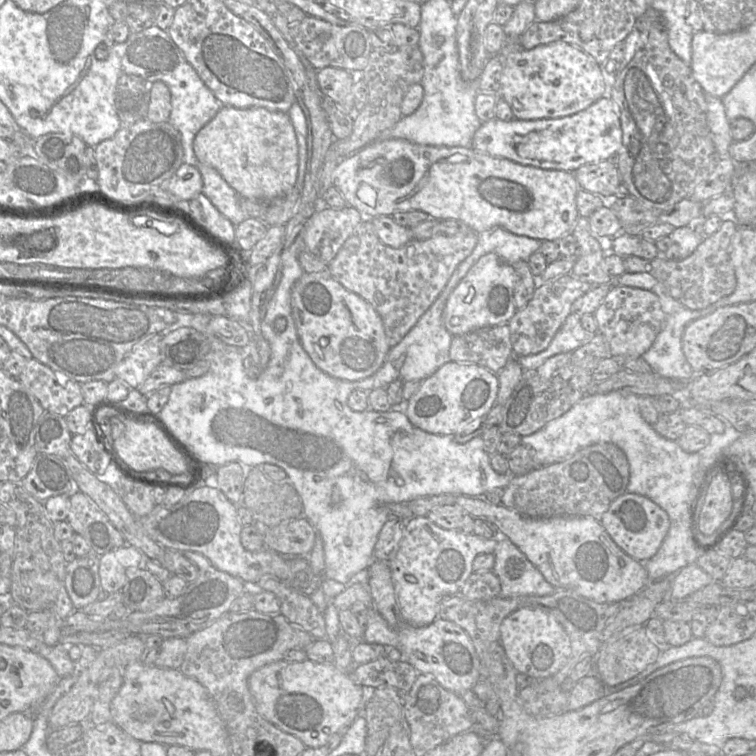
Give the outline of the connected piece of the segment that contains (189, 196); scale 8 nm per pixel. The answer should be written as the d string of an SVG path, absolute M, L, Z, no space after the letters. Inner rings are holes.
M182 163L175 174L160 187L181 200L190 201L203 192L203 179L195 166Z

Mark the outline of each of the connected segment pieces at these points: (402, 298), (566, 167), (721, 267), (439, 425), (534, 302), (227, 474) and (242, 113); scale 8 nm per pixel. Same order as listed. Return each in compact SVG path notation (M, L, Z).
M362 221L329 262L330 274L347 290L365 299L382 319L390 347L396 346L414 327L419 318L437 299L456 267L467 258L478 242L478 233L446 235L439 233L428 239L413 239L401 248L391 248L378 238L371 221Z
M603 96L585 110L557 119L491 119L482 123L475 132L471 147L522 165L574 172L586 164L614 159L621 144L622 129L617 105L610 96Z
M732 217L722 219L720 228L706 236L688 257L680 260L667 260L660 256L648 260L636 256L626 256L623 260L625 272L650 274L664 286L672 298L690 309L703 309L730 295L737 284L730 259L730 243L738 225Z
M449 361L422 381L418 391L406 402L406 416L413 426L435 435L469 434L481 428L481 420L496 403L497 374L473 362Z
M570 274L539 282L531 300L524 308L518 309L507 322L514 355L533 355L545 350L566 318L572 313L573 302L594 286L598 285L578 280Z
M229 462L216 468L218 488L237 506L241 504L245 479L251 468L238 462Z
M221 106L216 115L196 134L193 149L198 160L216 169L242 198L271 201L285 197L298 177L298 144L288 113L263 107L238 109Z

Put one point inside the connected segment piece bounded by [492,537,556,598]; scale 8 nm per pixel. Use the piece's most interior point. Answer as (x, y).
(518, 576)

